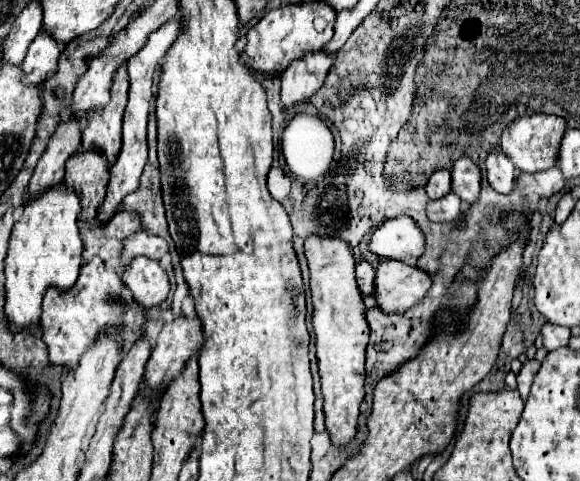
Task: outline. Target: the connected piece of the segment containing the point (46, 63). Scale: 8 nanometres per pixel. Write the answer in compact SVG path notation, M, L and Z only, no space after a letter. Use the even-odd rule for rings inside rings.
M39 34L31 42L29 52L21 64L23 82L33 84L33 86L41 86L49 78L49 74L55 72L59 54L61 54L61 50L59 50L57 42L47 34Z

